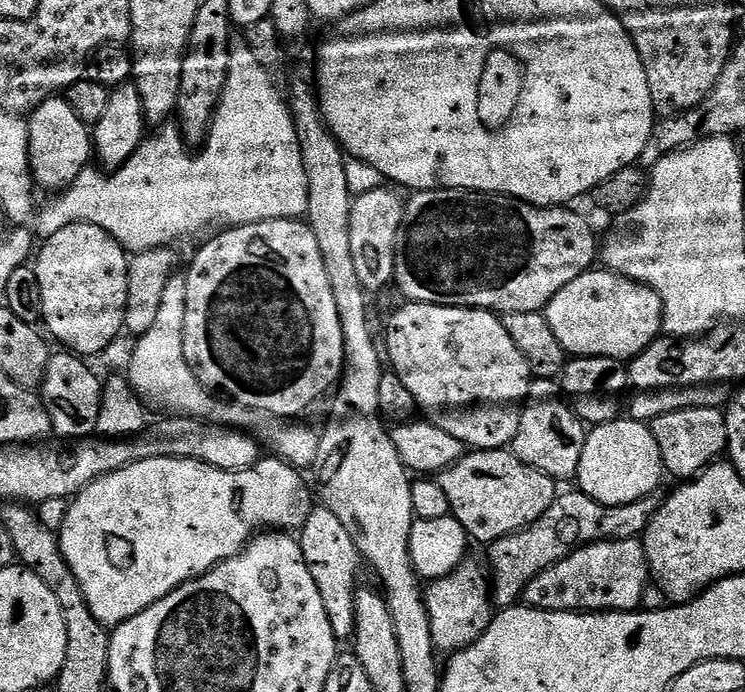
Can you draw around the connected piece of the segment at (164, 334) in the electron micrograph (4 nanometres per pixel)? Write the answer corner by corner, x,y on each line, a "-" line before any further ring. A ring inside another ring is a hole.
173,274
168,279
166,294
162,298
162,310
158,310
158,319
146,334
135,341
136,349
132,352
132,361
128,364
126,375
132,388
149,405
157,404
160,408
169,408
172,414
183,414
197,418
211,417
217,424
229,428
239,428
253,434
261,441
268,440
268,448
273,457
292,465
297,470
311,469
318,458
318,446
321,433
296,424
295,419
272,416
262,410
247,408
235,402
214,399
213,393
203,388
198,378
190,370
184,353
184,323
186,322
186,282
184,276
-
212,400
216,400
212,404
-
212,412
212,416
210,415

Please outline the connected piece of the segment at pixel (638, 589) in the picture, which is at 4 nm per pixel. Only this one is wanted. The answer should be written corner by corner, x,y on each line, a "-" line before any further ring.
599,540
596,544
588,544
570,554
562,562
542,570
526,586
522,597
523,603
530,608
546,610
547,612
635,612
644,600
644,591
650,588
650,573
648,559
643,543
635,540

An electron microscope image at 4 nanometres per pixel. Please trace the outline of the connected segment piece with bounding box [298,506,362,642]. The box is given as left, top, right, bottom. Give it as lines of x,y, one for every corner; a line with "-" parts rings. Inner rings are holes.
323,506
313,507
310,518
306,518
304,527
299,529
298,539
302,546
302,554
306,558
306,566
310,566
310,574
314,574
314,582
318,582
318,590
322,594
322,602
326,606
326,615
330,618
330,626
334,626
337,641
347,641
352,635
354,626
354,598
358,581
356,575
362,569
360,551
354,546
350,534
346,534
346,526
330,514

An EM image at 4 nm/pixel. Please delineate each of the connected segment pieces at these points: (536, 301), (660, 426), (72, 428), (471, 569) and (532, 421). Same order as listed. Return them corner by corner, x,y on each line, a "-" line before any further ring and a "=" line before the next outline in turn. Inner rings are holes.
430,190
418,192
407,197
404,206
404,221
396,239
396,274
395,287
400,287
403,299
417,304
437,304
451,308
487,308
490,312
507,314
509,312
538,312
548,307
550,298
562,290
562,286
570,286
574,278
589,271
598,260
598,240
592,228
568,206
538,208
535,204
527,204
525,200
513,200
510,196
498,196
491,192
463,192
462,190
=
687,408
670,414
662,414
650,422
654,442
662,454
665,473
677,476
677,481
695,480
728,451
726,418
720,408
=
60,350
57,356
56,353
49,355
46,374
38,389
38,395
50,414
52,431
60,438
88,438
98,426
102,380
83,363
87,364
79,355
67,350
=
473,558
465,559
464,563
457,566
446,578
431,581
426,588
426,603
428,617
432,627
432,641
436,644
437,653
451,654
459,652
461,648
468,648
488,629
494,615
492,593
490,591
490,576
485,565
=
563,399
560,400
544,400
533,408
525,407
520,416
518,434
510,445
520,461
557,482
571,481
575,477
578,462
582,462
582,446
588,437
584,421

